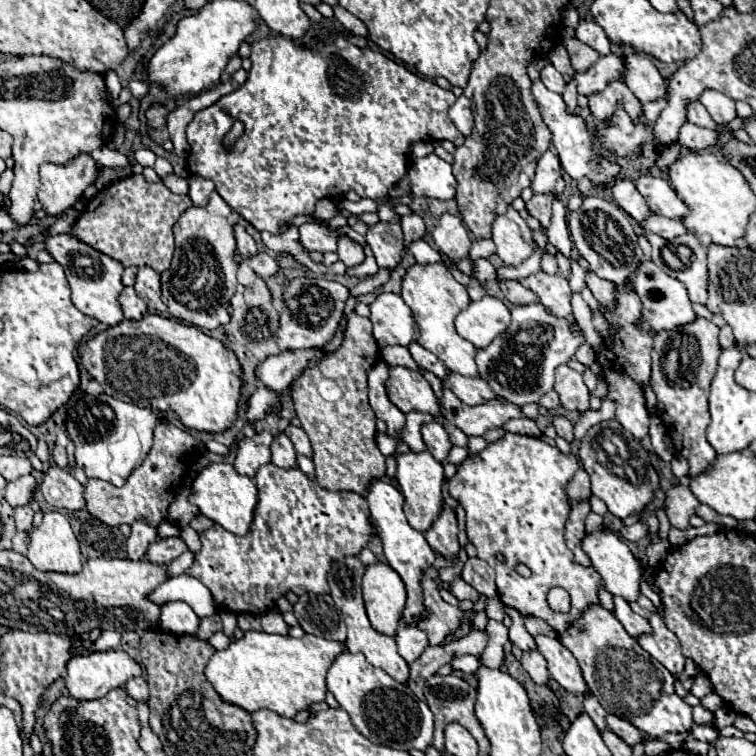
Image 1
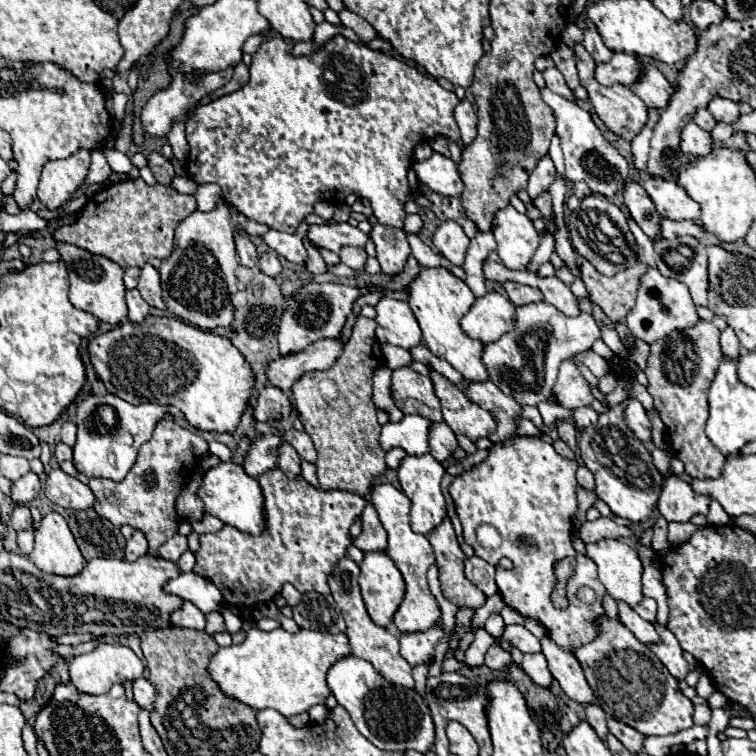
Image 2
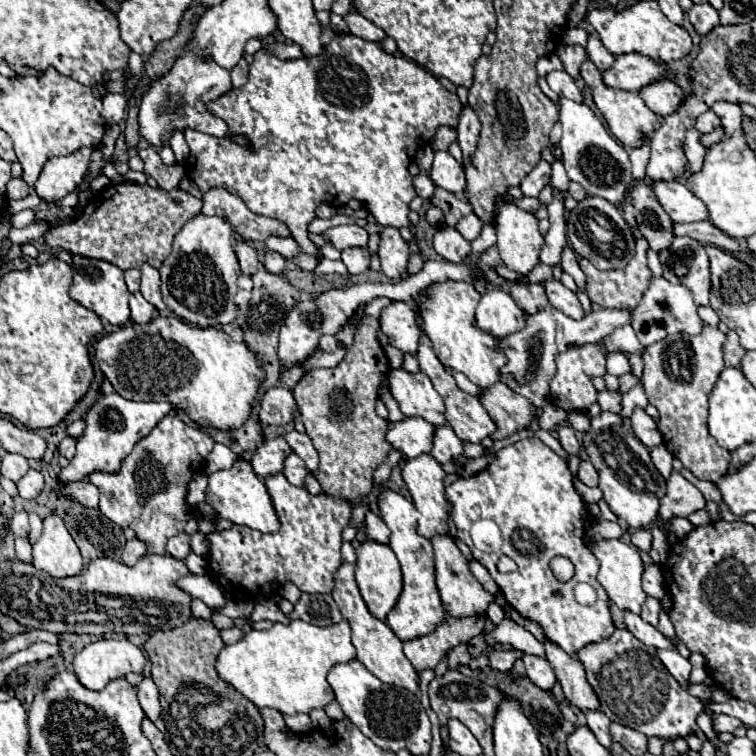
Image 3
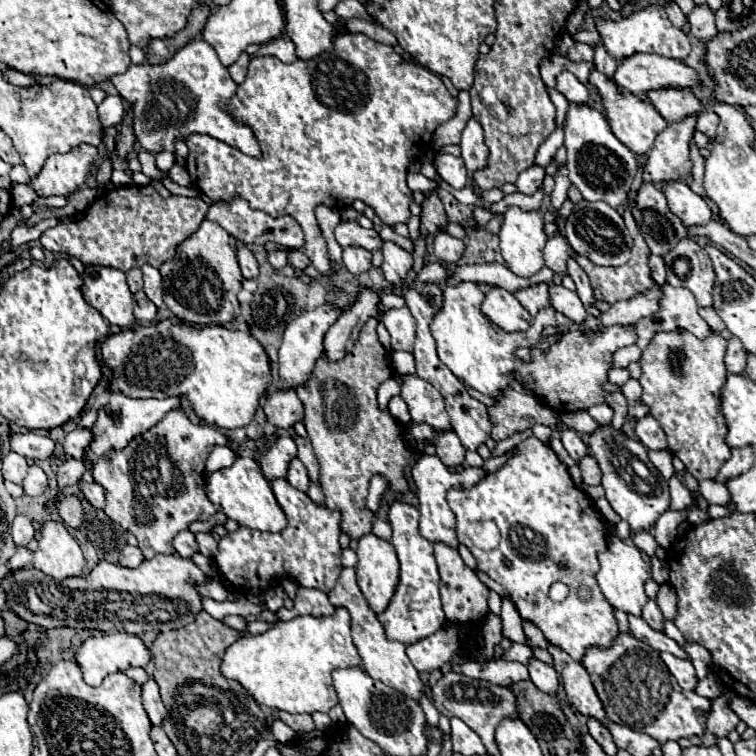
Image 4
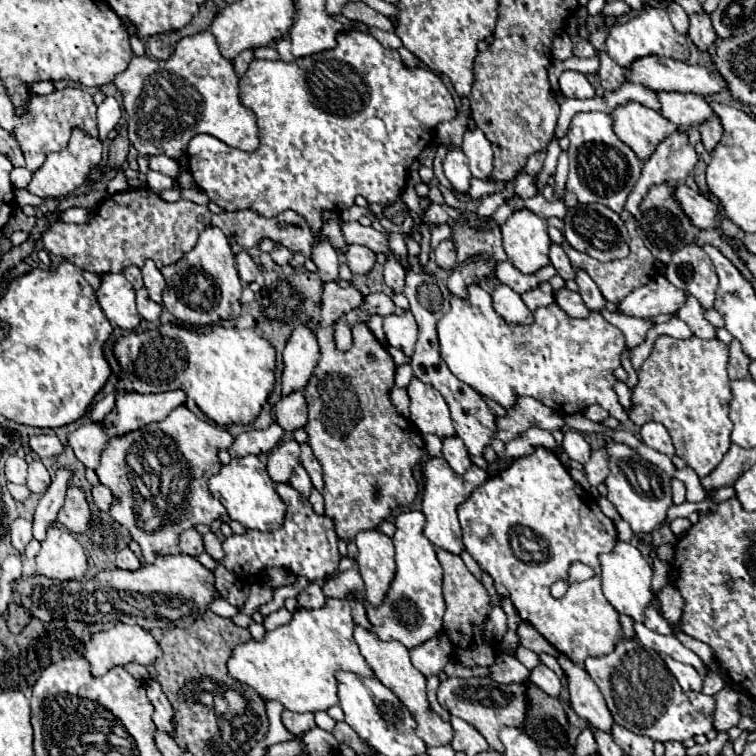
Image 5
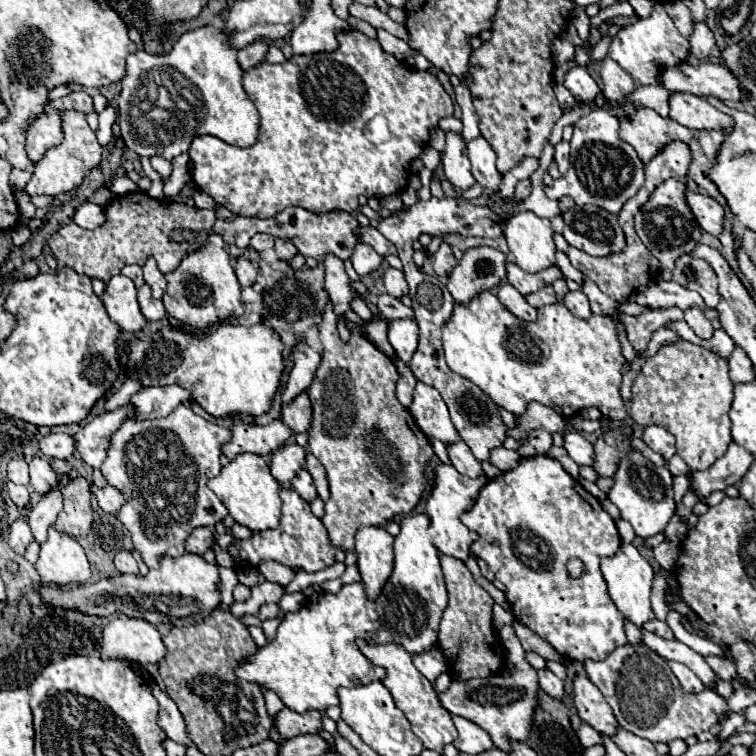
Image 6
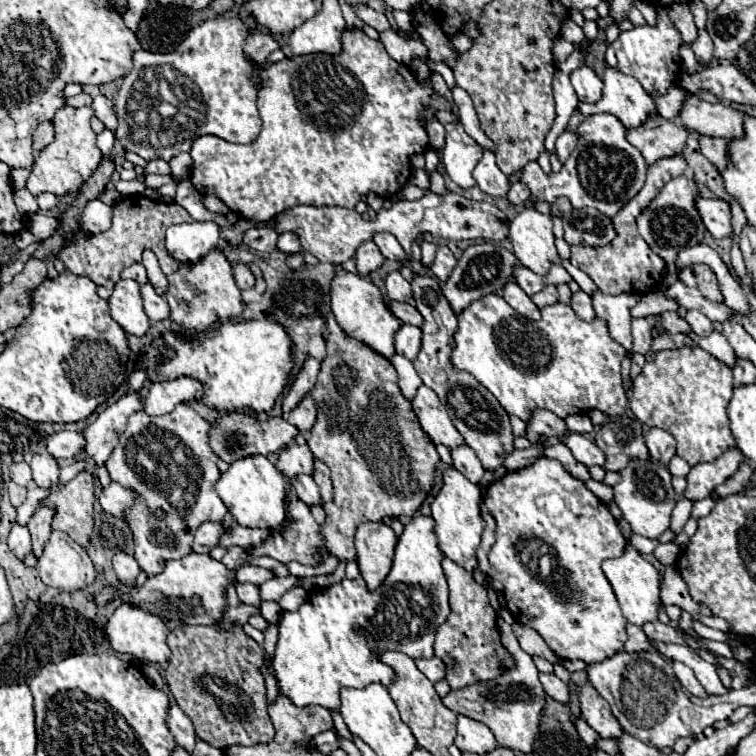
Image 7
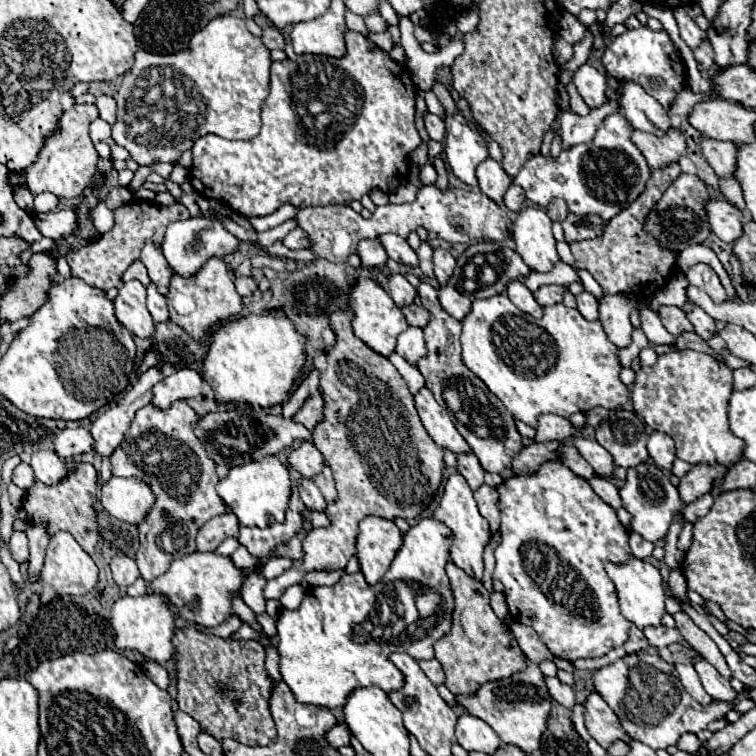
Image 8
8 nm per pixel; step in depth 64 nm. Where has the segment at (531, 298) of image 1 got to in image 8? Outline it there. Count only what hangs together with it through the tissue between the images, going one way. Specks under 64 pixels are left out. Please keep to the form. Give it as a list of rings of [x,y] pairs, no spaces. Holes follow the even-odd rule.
[[[540,286],[534,292],[534,298],[538,300],[538,304],[542,306],[552,306],[562,302],[562,294],[566,292],[566,286]]]

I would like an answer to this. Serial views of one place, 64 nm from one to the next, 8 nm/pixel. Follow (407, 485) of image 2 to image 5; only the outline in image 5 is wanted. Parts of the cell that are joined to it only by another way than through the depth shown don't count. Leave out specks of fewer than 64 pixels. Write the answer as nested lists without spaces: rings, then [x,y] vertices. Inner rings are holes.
[[[432,458],[424,464],[424,500],[422,500],[422,512],[426,516],[426,526],[424,526],[424,536],[436,546],[442,548],[450,554],[460,554],[464,550],[462,542],[462,528],[458,522],[458,508],[464,504],[464,500],[488,480],[488,474],[480,470],[478,466],[470,468],[466,474],[456,474],[450,464],[444,458]]]

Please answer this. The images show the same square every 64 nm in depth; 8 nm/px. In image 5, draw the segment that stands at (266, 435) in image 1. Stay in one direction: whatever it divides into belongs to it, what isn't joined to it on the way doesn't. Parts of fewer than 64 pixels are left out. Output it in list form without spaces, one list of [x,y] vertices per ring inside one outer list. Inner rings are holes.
[[[282,440],[266,458],[268,474],[274,482],[288,482],[294,468],[300,464],[300,444],[296,440]]]

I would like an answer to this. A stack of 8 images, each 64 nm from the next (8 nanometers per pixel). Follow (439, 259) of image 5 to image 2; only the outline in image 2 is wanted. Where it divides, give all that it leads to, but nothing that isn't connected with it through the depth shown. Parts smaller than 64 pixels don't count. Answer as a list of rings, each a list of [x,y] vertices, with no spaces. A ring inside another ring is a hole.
[[[454,220],[442,222],[438,226],[436,234],[434,234],[434,246],[454,266],[462,266],[464,264],[464,256],[466,256],[468,244],[470,244],[468,236],[464,234],[462,226],[456,224]]]

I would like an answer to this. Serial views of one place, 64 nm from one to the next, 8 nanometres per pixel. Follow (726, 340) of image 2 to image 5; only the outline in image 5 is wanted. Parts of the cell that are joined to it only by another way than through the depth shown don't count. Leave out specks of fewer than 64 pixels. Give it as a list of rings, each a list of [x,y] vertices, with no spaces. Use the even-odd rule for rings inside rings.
[[[732,340],[730,344],[730,360],[728,360],[728,376],[730,380],[748,380],[750,372],[750,358],[742,352],[742,346],[738,344],[738,340]]]

